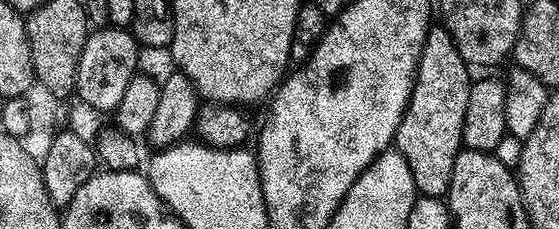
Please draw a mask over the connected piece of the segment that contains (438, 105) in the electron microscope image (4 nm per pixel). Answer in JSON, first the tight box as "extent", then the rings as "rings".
{"extent":[395,25,471,199],"rings":[[[434,25],[423,44],[423,52],[417,65],[417,78],[413,81],[413,91],[409,97],[409,107],[405,110],[395,139],[395,149],[403,156],[403,160],[407,160],[407,168],[411,168],[411,180],[415,180],[418,195],[440,199],[448,195],[451,172],[455,168],[457,155],[463,149],[461,133],[471,85],[469,74],[471,74],[470,67],[465,65],[463,56],[459,56],[459,48],[455,48],[455,40],[449,35],[449,31],[444,25]]]}

